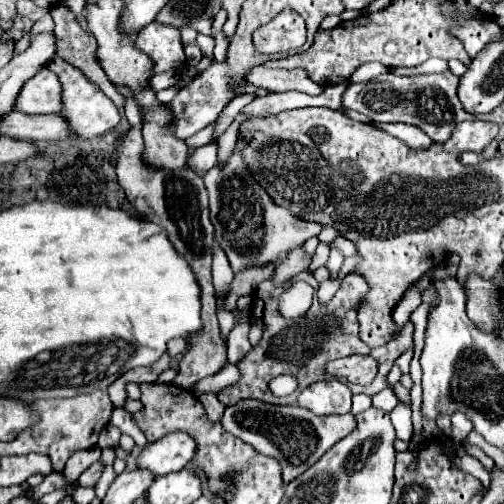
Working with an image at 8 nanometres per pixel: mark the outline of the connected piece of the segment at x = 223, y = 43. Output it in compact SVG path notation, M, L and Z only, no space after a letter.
M218 32L216 36L214 36L214 40L216 40L216 48L214 48L214 58L220 62L224 56L226 56L226 50L228 50L228 38L226 38L226 34L224 32Z

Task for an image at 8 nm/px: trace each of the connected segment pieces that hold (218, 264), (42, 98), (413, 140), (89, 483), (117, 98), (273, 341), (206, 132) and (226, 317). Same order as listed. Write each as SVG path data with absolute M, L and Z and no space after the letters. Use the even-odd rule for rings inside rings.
M214 242L214 256L212 256L212 276L214 276L216 294L224 294L226 290L230 290L234 272L226 260L226 254L222 252L222 248L216 242Z
M42 68L34 78L30 78L16 106L26 114L60 114L62 112L62 86L58 76L48 68Z
M376 124L376 126L392 134L394 138L402 140L412 150L426 150L432 146L432 140L416 126L410 126L410 124Z
M94 462L90 468L86 468L86 470L80 474L78 486L82 486L82 488L94 488L94 484L96 484L98 478L100 478L100 474L102 474L102 464L100 464L100 462Z
M56 4L50 8L50 16L54 20L54 34L58 38L58 56L66 62L70 62L72 66L80 68L88 80L92 80L94 84L98 84L100 89L113 100L118 107L124 107L125 98L108 80L104 70L100 68L100 64L96 62L94 50L96 50L96 40L92 38L92 34L88 30L84 30L80 26L80 22L76 20L76 16L72 14L72 10L64 4Z
M348 274L342 280L342 286L334 298L334 314L328 314L326 306L320 304L318 298L314 298L308 310L308 316L302 316L296 320L282 318L278 312L278 296L282 290L284 290L284 284L266 280L258 286L254 294L254 308L256 312L262 314L264 336L260 344L254 346L252 352L248 352L246 360L238 364L242 372L242 380L236 386L218 392L218 398L226 406L234 406L238 404L238 400L246 400L246 398L262 400L268 404L294 404L296 396L304 388L308 388L310 384L318 380L324 380L326 364L330 360L352 356L352 354L362 354L362 340L358 338L358 330L350 330L350 328L356 328L356 314L358 314L358 308L362 306L362 296L368 292L366 280L362 280L356 274ZM282 374L292 374L298 378L298 394L292 394L290 398L278 398L272 394L268 384L272 378L282 376Z
M214 122L214 124L210 124L210 126L206 126L204 130L196 132L190 140L186 140L186 144L188 144L188 146L192 146L192 148L200 148L200 146L208 144L208 142L214 138L214 128L216 128L216 122Z
M226 294L216 298L216 306L218 306L218 322L220 322L220 330L222 330L222 336L226 338L230 334L230 330L234 328L234 316L230 312L224 310L224 300L226 300Z

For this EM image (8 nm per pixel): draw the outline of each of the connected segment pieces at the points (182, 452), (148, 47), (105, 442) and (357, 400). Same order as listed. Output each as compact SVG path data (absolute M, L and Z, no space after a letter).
M170 432L154 444L146 444L138 458L138 468L150 470L154 476L178 472L194 458L196 444L186 432Z
M160 22L142 28L136 46L154 60L158 74L170 68L180 68L186 62L184 48L180 42L180 30L164 26Z
M109 424L99 434L97 445L101 449L111 446L116 447L119 445L120 437L121 431Z
M366 394L352 396L352 414L354 416L360 414L360 412L364 412L364 410L368 410L370 406L372 406L372 398L370 396L366 396Z

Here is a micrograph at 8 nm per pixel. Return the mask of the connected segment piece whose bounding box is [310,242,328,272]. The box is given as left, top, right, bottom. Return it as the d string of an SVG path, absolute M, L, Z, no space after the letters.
M320 242L318 248L316 248L316 254L314 254L314 262L312 262L312 266L310 266L310 272L312 272L314 268L326 264L326 262L328 262L328 244Z

